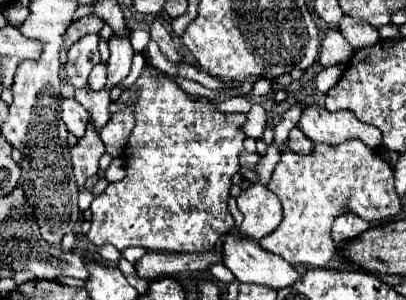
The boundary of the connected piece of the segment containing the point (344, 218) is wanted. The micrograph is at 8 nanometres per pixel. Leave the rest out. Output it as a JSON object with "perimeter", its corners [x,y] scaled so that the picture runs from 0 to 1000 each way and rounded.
{"perimeter":[[[867,707],[833,713],[823,747],[818,747],[818,800],[823,800],[828,820],[842,820],[852,800],[877,793],[882,780],[892,780],[906,760],[911,760],[911,747],[901,733],[892,733],[892,727],[882,727]]]}

